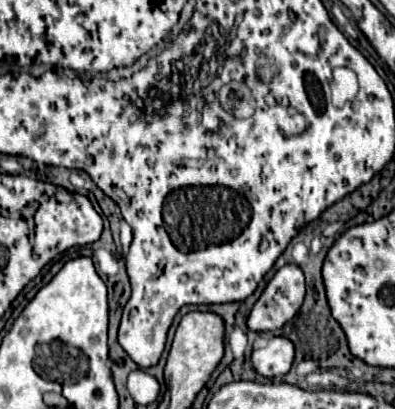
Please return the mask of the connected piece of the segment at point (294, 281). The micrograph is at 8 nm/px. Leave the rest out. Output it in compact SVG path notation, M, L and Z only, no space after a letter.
M299 265L281 267L253 305L247 325L251 331L281 329L303 305L305 277Z

